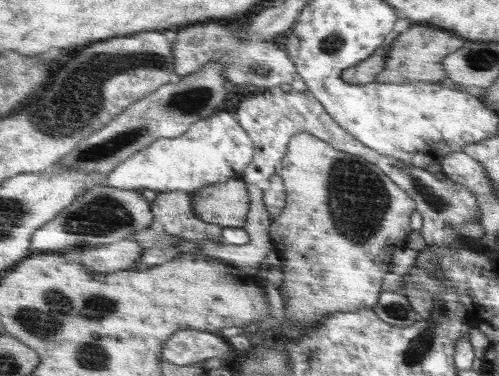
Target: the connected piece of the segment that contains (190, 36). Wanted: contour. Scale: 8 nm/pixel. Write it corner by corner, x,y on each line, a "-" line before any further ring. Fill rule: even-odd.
215,23
193,25
179,33
181,33
181,41
177,41
177,47
175,47
177,49
175,78
197,72
211,57
221,57
225,60
223,74
227,78
227,83
233,86
249,86
255,90
271,91
271,87
279,87
285,83
291,84
299,72
288,53
275,47
273,43
255,43
255,41
239,43
237,39
241,37
237,35
237,32
229,33
228,29
225,31
221,25
215,25
-
257,87
265,87
265,89
257,89

